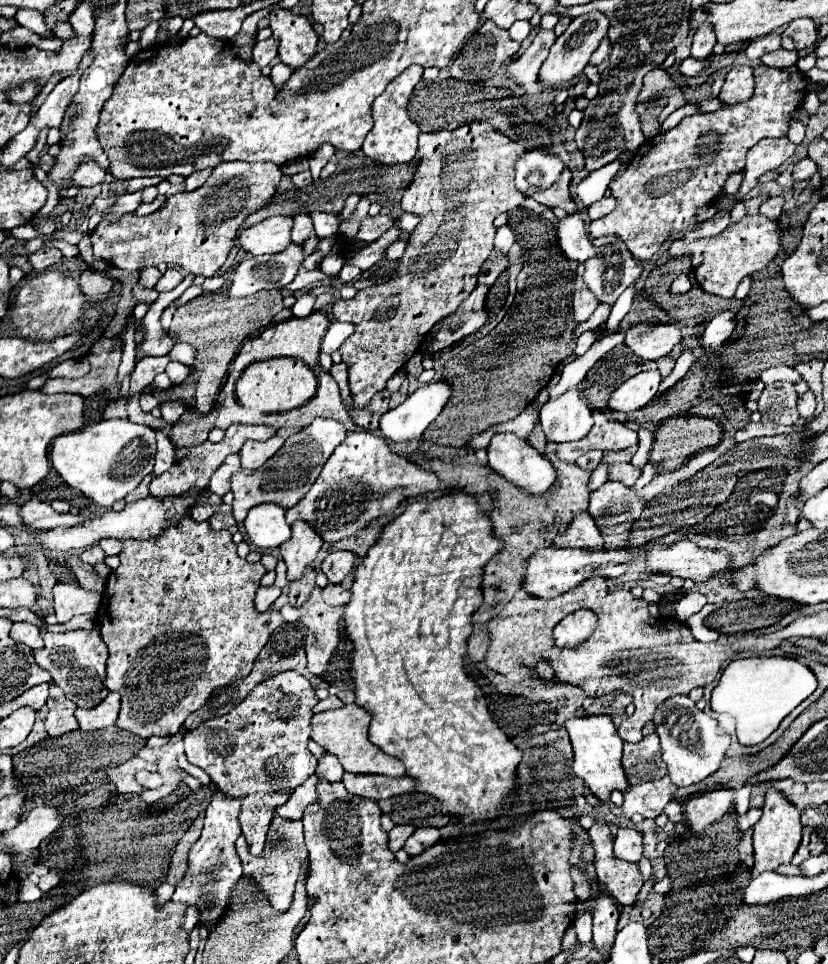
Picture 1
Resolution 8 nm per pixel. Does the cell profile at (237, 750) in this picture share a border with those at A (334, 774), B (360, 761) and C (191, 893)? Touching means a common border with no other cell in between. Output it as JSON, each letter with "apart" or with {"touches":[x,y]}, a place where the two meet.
{"A":{"touches":[316,766]},"B":{"touches":[310,726]},"C":{"touches":[239,808]}}

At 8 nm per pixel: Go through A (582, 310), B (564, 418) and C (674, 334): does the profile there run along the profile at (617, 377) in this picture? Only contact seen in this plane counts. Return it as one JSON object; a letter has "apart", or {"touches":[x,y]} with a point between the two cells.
{"A":"apart","B":{"touches":[587,394]},"C":{"touches":[636,355]}}

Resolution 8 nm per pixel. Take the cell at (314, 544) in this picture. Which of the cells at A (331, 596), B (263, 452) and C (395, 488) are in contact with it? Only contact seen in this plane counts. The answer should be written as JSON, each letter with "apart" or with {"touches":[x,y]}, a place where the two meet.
{"A":"apart","B":"apart","C":{"touches":[311,527]}}

